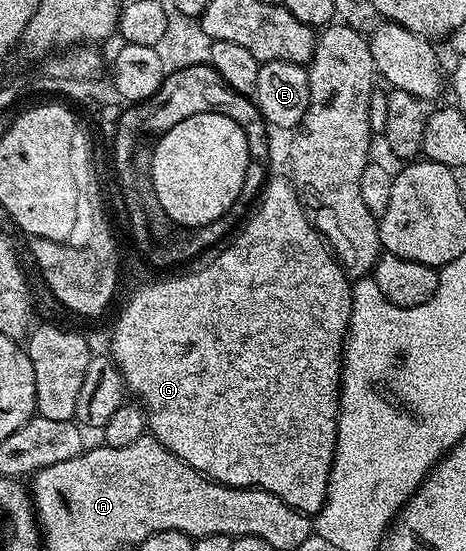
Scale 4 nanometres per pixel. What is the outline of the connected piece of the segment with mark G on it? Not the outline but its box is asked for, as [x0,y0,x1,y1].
[108,181,352,516]

